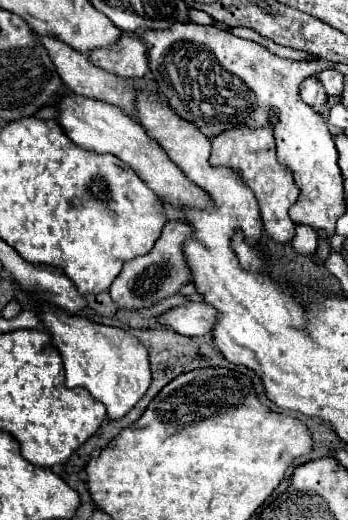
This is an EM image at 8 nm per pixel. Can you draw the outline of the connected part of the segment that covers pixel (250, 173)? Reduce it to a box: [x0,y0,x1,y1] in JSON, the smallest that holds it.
[209,110,299,242]

